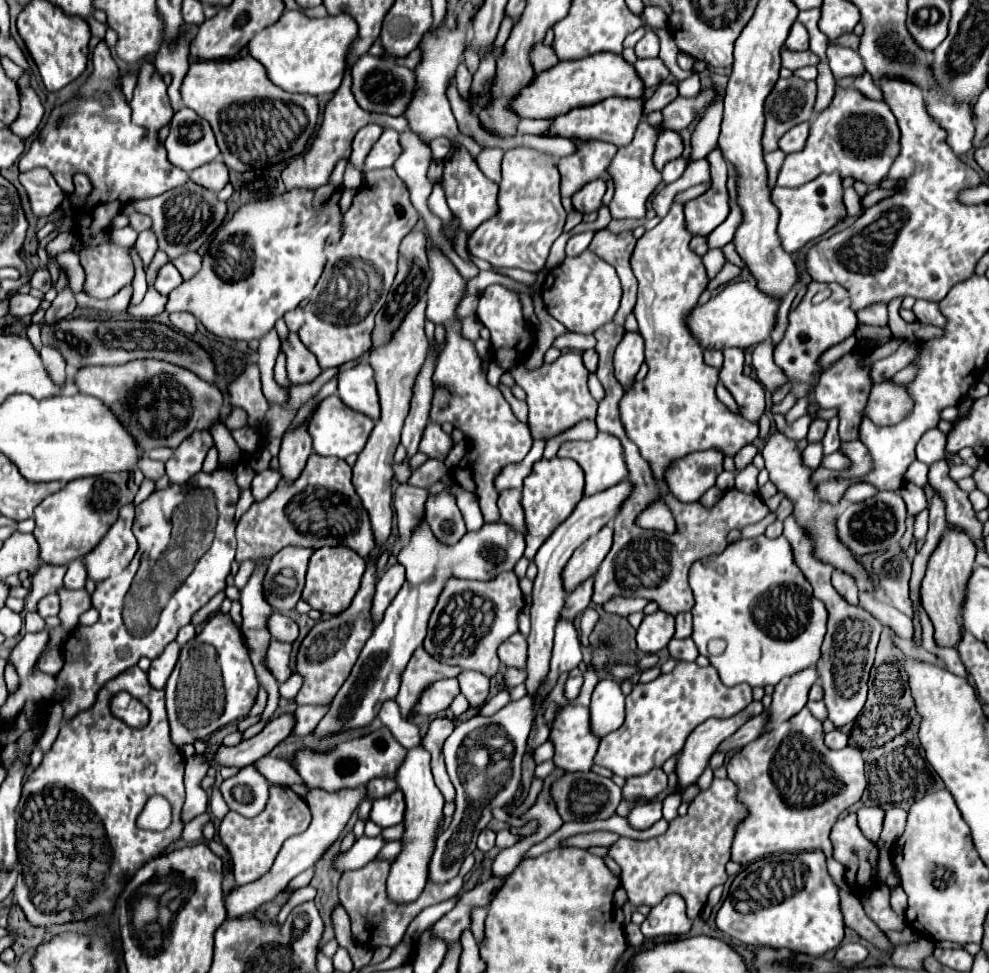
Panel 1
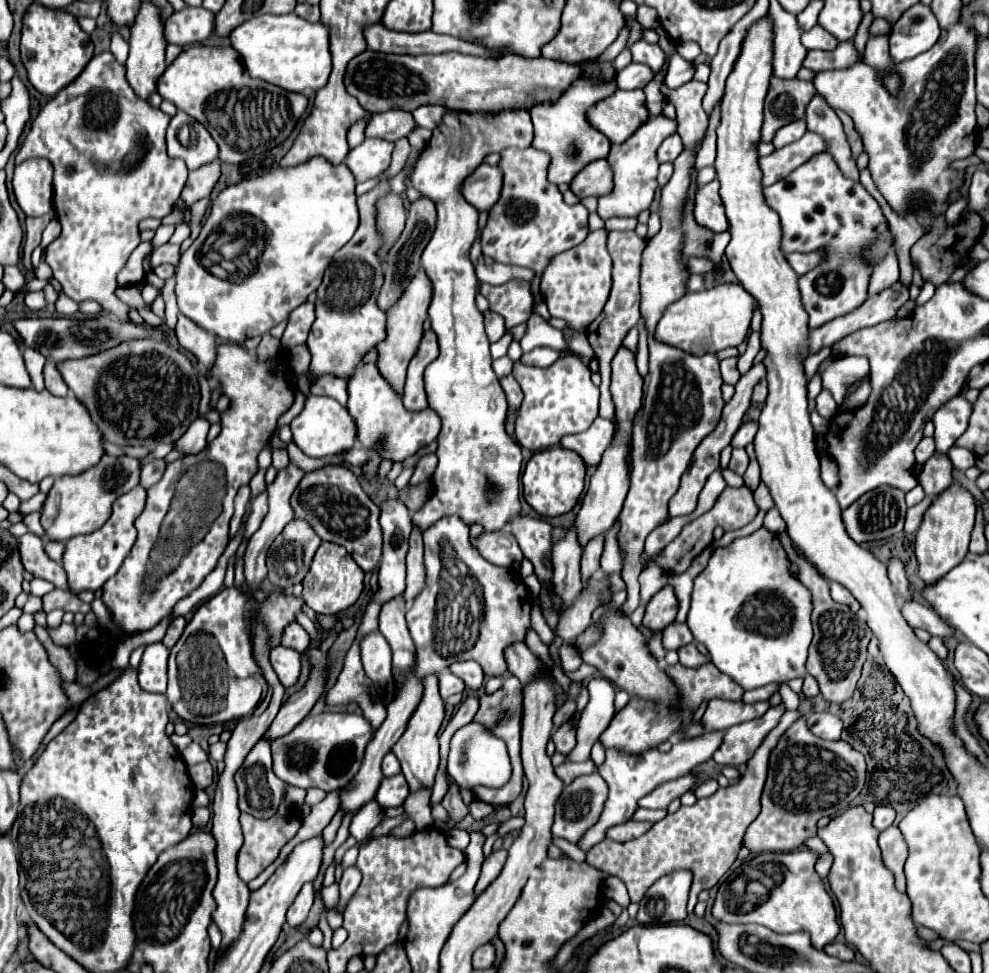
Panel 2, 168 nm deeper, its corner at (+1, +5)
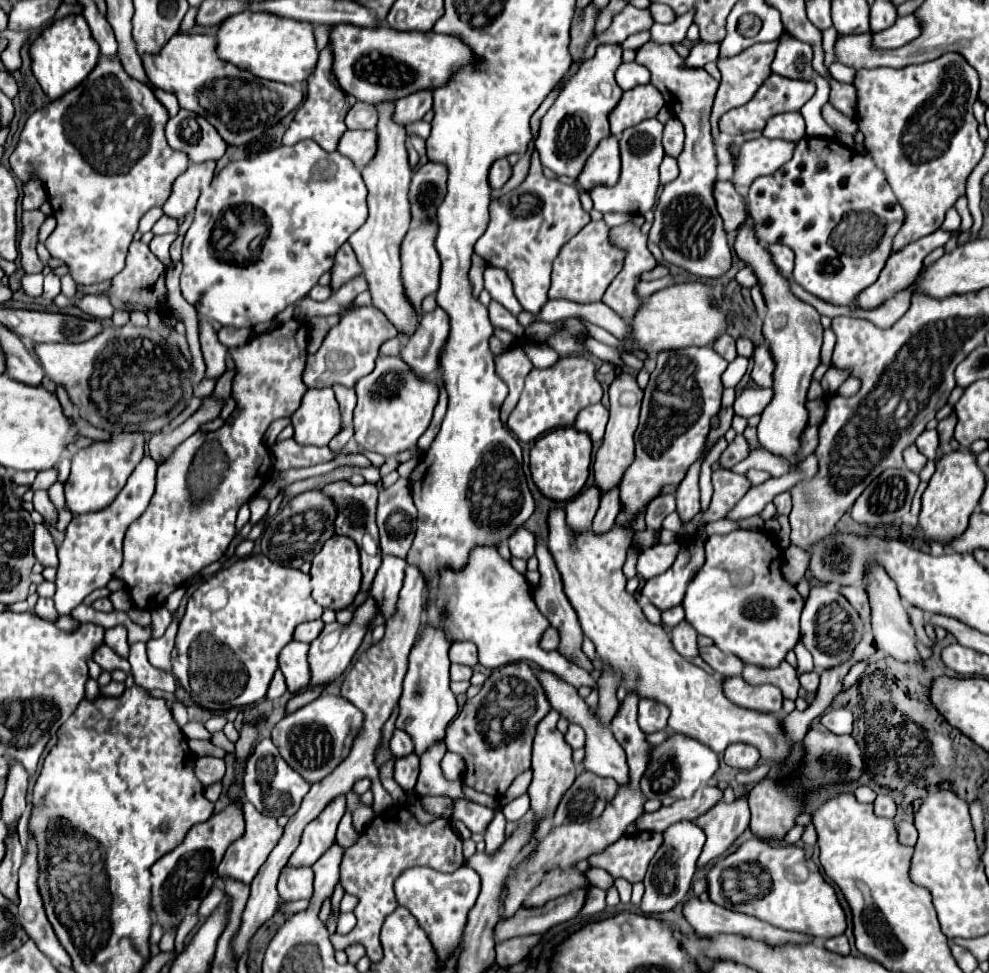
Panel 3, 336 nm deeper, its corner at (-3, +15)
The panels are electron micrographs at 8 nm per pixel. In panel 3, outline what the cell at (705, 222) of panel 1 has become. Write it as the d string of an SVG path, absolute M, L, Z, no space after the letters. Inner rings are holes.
M721 179L715 181L713 197L717 203L717 211L725 223L725 231L733 233L747 217L745 199L737 193L731 181L721 181Z

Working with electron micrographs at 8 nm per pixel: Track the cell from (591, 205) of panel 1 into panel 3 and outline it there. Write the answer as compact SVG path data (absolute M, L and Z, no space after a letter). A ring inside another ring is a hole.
M611 135L605 141L601 141L597 145L597 149L591 153L591 157L587 159L577 181L585 191L591 191L593 187L599 187L599 185L611 187L617 183L619 165L621 165L619 143Z

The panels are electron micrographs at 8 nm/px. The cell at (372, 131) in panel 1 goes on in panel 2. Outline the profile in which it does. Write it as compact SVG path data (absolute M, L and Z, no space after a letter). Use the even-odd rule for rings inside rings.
M393 109L393 111L371 115L365 135L367 137L381 137L387 141L397 141L401 137L407 137L415 127L417 127L417 123L409 111Z

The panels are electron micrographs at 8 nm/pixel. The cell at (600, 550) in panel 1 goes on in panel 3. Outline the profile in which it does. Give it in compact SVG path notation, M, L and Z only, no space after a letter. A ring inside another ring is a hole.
M621 371L609 387L609 399L611 399L611 419L607 425L603 445L599 447L599 451L595 455L595 465L593 465L593 469L595 469L595 483L593 485L597 485L597 489L601 489L601 495L619 487L627 467L633 463L633 455L635 455L633 435L635 435L635 429L639 423L643 389L637 385L637 379L631 373Z

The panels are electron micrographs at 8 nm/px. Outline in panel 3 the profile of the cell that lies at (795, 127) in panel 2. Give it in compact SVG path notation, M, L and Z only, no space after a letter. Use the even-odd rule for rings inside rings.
M781 113L767 121L763 135L769 139L787 139L797 141L805 137L805 121L801 113Z

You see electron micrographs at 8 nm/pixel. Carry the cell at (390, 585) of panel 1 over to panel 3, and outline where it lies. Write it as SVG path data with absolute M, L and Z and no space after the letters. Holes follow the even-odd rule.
M397 479L391 487L379 491L379 505L377 505L377 525L381 533L381 553L393 555L399 559L407 559L407 553L411 549L411 543L415 539L417 531L417 509L413 505L411 489L407 479Z

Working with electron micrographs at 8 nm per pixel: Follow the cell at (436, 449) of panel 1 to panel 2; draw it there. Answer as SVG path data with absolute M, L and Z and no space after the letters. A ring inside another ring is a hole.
M361 363L355 369L353 377L349 379L347 411L357 427L357 441L367 451L379 449L381 459L389 459L393 463L399 463L405 457L411 457L421 447L433 443L441 429L439 417L437 413L433 413L433 409L427 407L423 411L407 411L399 395L393 391L393 387L389 387L385 377L377 371L375 363L365 363L365 365Z

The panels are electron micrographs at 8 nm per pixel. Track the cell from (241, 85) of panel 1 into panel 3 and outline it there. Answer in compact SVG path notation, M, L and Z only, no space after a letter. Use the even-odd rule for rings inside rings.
M177 33L157 55L143 57L143 67L151 83L173 93L183 109L205 117L227 145L245 145L285 115L295 111L303 101L303 91L279 81L259 79L217 57L217 39L213 35Z

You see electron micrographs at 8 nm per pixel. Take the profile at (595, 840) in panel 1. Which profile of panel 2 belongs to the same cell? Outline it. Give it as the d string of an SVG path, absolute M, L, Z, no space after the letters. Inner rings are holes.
M627 821L623 825L617 825L617 827L611 827L607 831L607 837L613 839L613 841L619 841L619 843L625 843L625 841L631 841L631 839L637 839L641 837L645 831L649 831L653 823L649 821Z

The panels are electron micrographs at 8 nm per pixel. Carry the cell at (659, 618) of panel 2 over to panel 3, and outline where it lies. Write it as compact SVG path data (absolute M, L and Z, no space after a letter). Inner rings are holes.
M687 541L681 545L681 551L677 555L677 561L673 567L669 567L661 577L653 577L645 583L641 593L659 609L667 611L671 607L681 605L687 585L693 581L697 569L705 561L703 541Z

